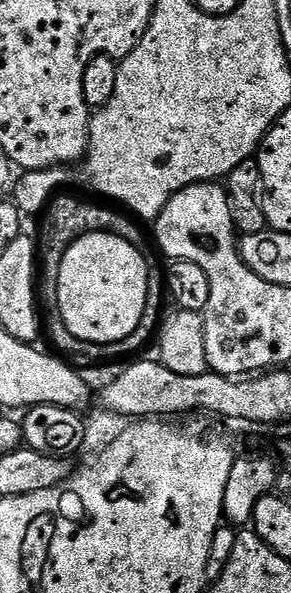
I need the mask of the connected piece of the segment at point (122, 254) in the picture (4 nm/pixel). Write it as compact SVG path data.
M94 231L80 239L65 253L65 261L59 266L57 280L59 289L59 312L73 337L83 343L101 343L110 345L121 343L141 325L141 317L147 308L149 293L149 269L147 255L142 250L129 245L120 235L110 235L104 231Z

